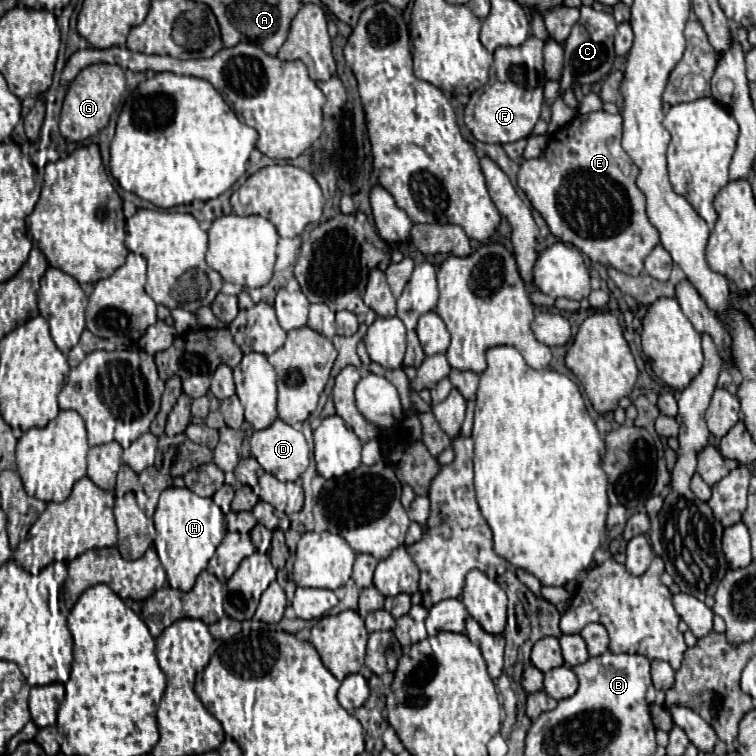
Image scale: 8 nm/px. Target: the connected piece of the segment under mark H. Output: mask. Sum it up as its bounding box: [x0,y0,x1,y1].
[154,489,226,593]

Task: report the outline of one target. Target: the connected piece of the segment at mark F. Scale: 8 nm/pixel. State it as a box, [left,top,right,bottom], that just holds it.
[464,37,546,145]

